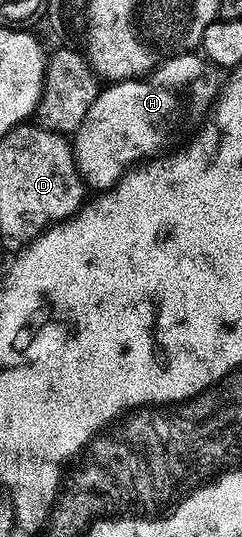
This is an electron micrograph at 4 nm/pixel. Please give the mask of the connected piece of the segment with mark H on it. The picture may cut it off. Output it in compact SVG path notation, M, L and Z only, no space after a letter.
M196 52L165 58L143 78L105 85L90 104L90 112L86 112L86 120L82 120L72 142L81 178L91 189L93 186L93 191L110 190L141 160L163 155L169 149L168 142L172 148L179 147L203 126L221 85L217 67Z

